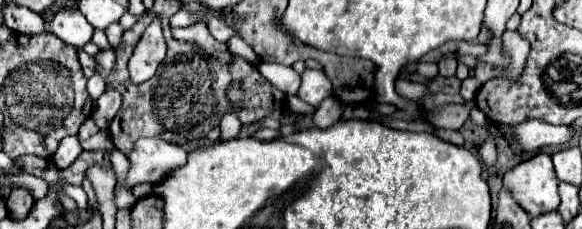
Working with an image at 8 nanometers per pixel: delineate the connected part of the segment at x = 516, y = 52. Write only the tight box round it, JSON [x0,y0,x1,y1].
[504,31,530,81]

